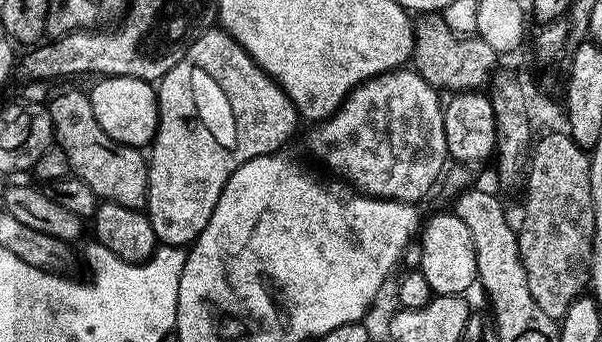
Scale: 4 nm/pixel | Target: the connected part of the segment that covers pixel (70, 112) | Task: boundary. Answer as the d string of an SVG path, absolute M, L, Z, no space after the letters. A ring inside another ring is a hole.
M67 90L64 94L59 94L55 99L53 98L50 99L47 106L47 111L51 117L53 142L54 145L59 146L61 151L65 152L70 173L74 177L85 180L85 184L89 184L89 188L93 188L93 192L102 201L116 202L117 204L125 204L134 210L143 210L147 205L148 164L144 151L113 140L113 136L109 136L109 132L105 132L105 128L101 128L101 124L97 124L97 116L93 116L90 97L84 91L82 94L79 90Z

